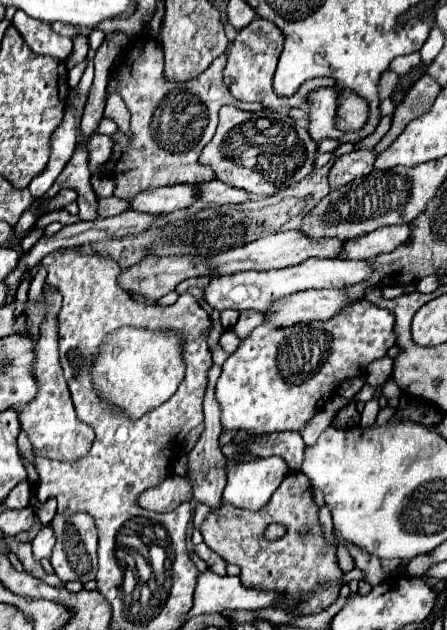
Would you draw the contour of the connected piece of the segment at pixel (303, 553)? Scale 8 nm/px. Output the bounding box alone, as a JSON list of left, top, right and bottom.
[201,473,343,613]

